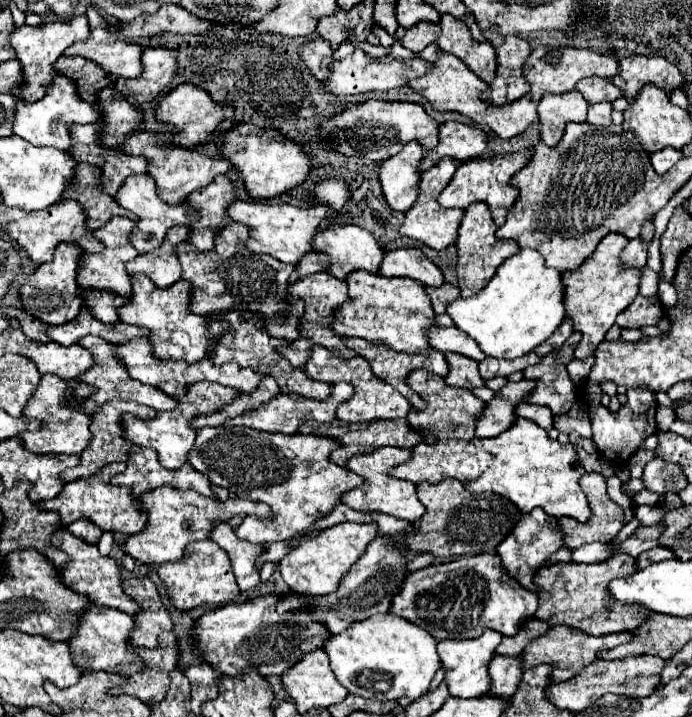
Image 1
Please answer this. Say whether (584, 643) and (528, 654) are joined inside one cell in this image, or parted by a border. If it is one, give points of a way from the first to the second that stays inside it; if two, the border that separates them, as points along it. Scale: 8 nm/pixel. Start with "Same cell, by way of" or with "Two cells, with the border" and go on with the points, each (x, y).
Same cell, by way of (555, 645)

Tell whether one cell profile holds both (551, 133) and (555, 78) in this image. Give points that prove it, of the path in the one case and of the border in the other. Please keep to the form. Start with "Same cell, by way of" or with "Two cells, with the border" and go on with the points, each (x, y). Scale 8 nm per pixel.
Two cells, with the border (539, 101), (544, 97), (544, 94), (569, 92), (570, 90), (575, 89)

